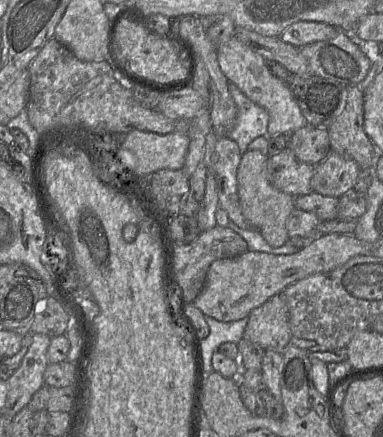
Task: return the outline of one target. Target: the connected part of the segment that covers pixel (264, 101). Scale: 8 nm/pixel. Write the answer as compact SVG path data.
M236 36L219 46L216 53L221 71L228 81L234 83L252 102L268 112L267 137L281 133L293 133L307 124L287 83L271 73L268 62L263 56L254 52Z

